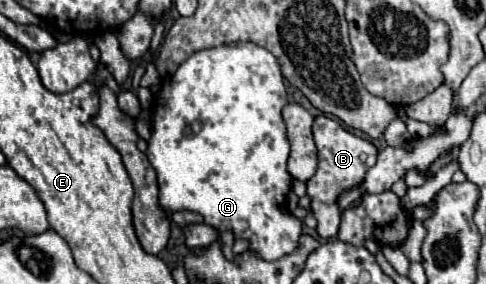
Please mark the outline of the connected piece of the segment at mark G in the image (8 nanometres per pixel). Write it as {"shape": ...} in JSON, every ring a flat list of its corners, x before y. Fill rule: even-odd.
{"shape":[[238,42,238,44,222,44,222,46,216,46,216,48,194,52,186,62,182,62,178,66,174,76,164,80,162,90,156,94,154,104,152,104,152,136,148,140,146,156,152,164,152,168,158,174,158,186,160,186,158,204,160,204,160,208,168,214,178,212,178,210,194,210,196,214,202,214,204,222,218,230,218,242,222,242,220,234,230,230,234,234,234,240,246,240,248,250,254,252,262,260,272,262,272,260,278,260,286,254,294,254,298,250,298,242,300,242,300,236,302,236,302,220,292,216,284,206,286,196,292,190,292,176,286,168,286,162,288,162,288,156,290,156,290,142,288,142,286,124,284,124,284,118,282,118,282,108,286,104,288,104,288,98,286,98,286,86,284,86,280,64,266,48,262,48,254,42]]}

